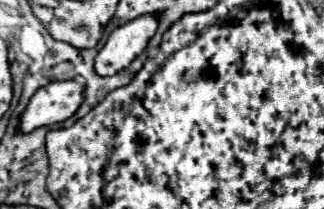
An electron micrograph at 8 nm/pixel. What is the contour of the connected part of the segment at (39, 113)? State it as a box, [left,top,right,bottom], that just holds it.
[21,79,85,133]

